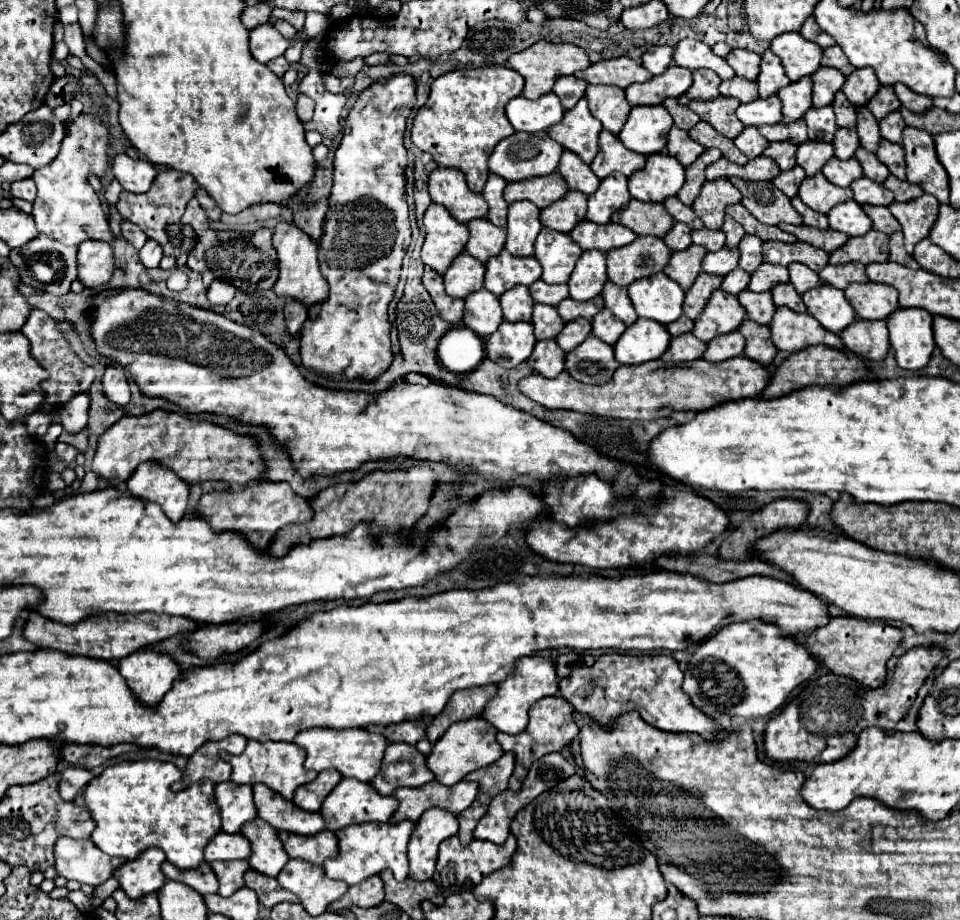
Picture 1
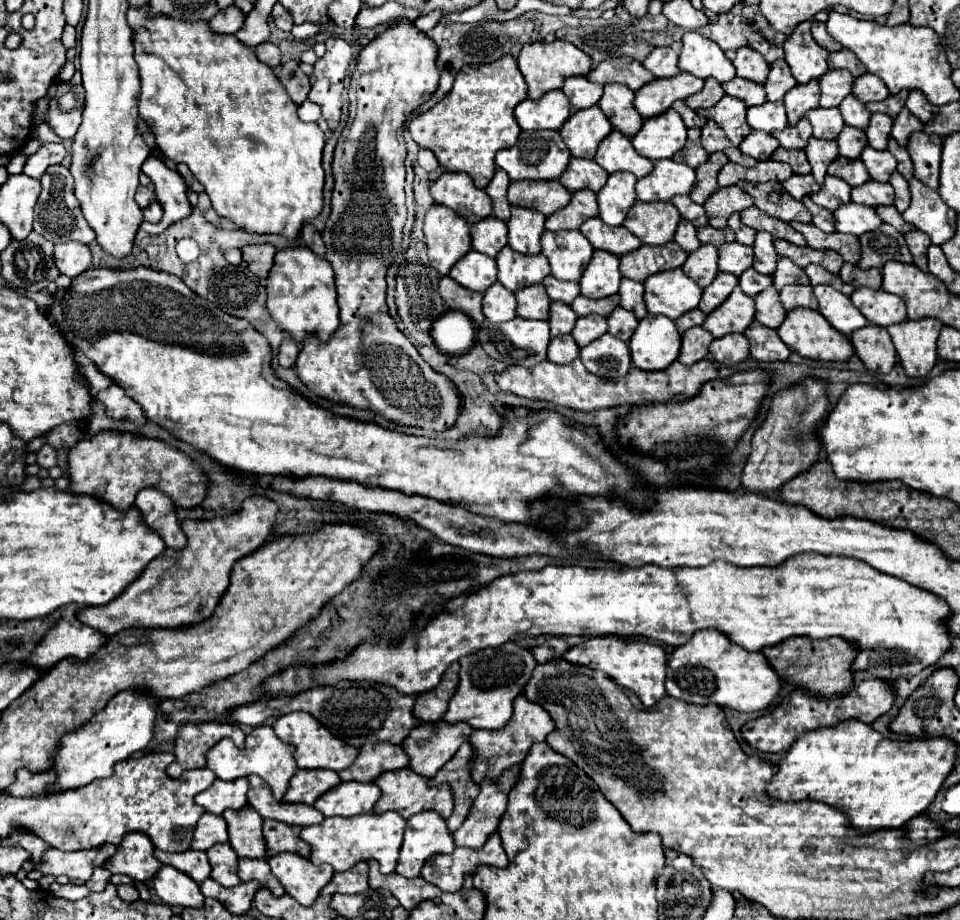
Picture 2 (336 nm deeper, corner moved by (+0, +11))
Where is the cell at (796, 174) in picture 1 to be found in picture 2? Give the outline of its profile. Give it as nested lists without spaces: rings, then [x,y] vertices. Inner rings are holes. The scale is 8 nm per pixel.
[[[792,175],[792,177],[786,179],[782,185],[784,185],[784,189],[786,189],[794,199],[802,199],[804,195],[816,193],[816,191],[820,189],[812,175]]]

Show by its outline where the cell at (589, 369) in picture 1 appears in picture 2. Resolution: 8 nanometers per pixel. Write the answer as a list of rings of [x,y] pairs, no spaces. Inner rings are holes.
[[[608,333],[582,347],[580,359],[590,373],[602,379],[620,379],[632,365],[628,345],[618,337],[610,337]]]

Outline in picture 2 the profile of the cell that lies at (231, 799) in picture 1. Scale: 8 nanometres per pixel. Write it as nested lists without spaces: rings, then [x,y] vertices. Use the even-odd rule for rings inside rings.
[[[216,779],[212,787],[196,795],[196,803],[202,805],[206,811],[214,815],[222,815],[226,809],[242,809],[248,805],[248,779],[234,779],[234,781],[220,781]]]

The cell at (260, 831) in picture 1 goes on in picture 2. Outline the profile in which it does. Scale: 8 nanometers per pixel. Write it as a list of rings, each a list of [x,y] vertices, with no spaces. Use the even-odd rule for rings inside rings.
[[[246,805],[242,811],[228,809],[222,817],[228,823],[230,845],[238,857],[248,857],[248,859],[266,857],[262,817],[250,805]]]

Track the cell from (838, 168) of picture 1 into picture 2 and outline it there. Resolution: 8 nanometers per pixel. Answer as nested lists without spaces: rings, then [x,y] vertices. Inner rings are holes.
[[[846,157],[834,159],[828,167],[828,175],[836,175],[836,177],[844,179],[852,187],[858,187],[870,179],[870,175],[860,159],[846,159]]]

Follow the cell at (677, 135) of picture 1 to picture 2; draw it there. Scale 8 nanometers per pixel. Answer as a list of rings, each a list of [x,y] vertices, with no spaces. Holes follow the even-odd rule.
[[[690,127],[690,129],[688,129],[686,147],[684,147],[682,151],[678,151],[672,159],[678,161],[678,163],[686,163],[686,165],[690,165],[690,167],[694,167],[694,169],[708,159],[708,153],[706,153],[704,147],[700,145],[700,129],[698,129],[698,127]]]

